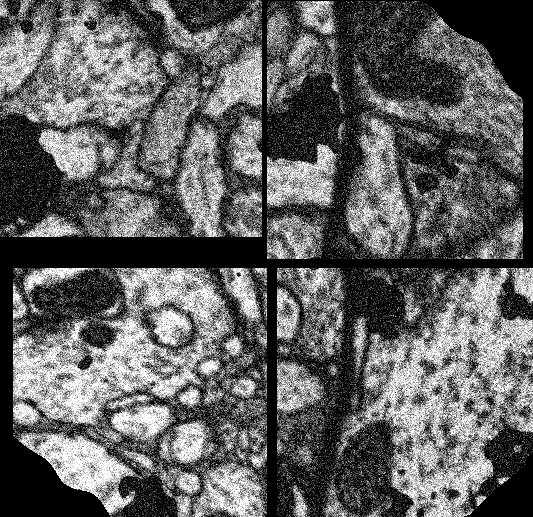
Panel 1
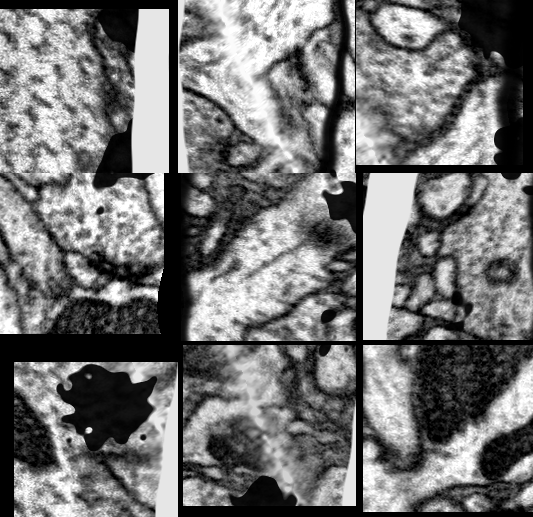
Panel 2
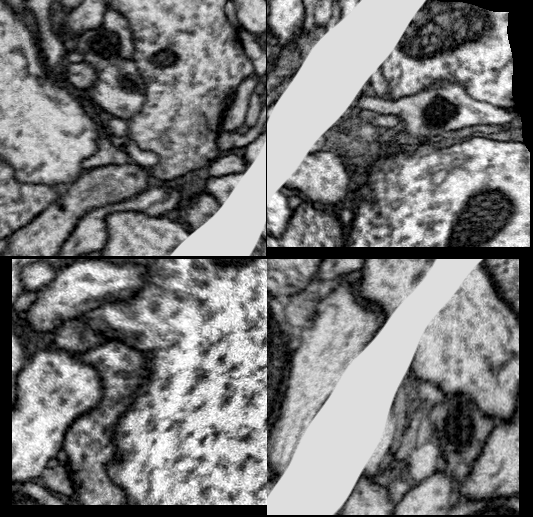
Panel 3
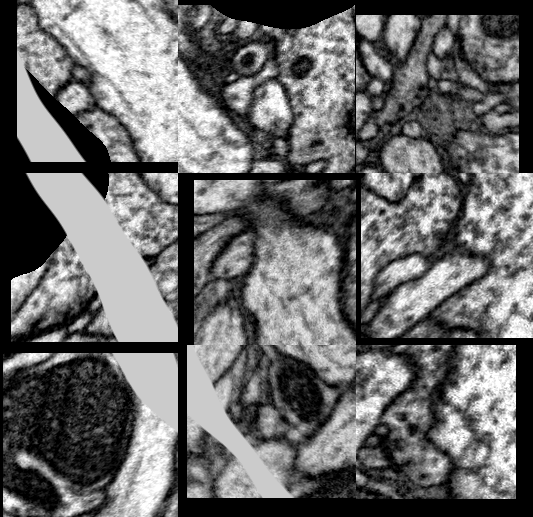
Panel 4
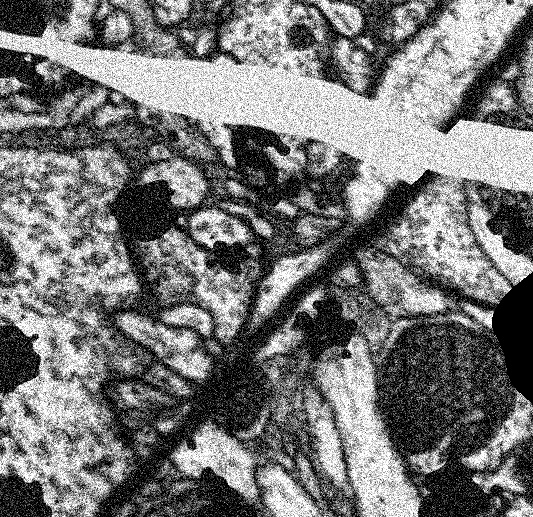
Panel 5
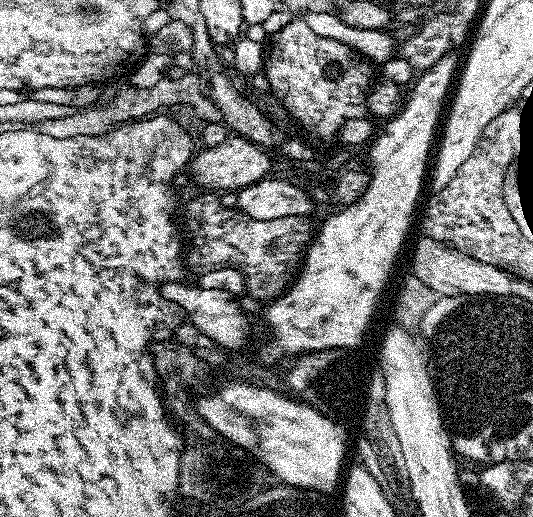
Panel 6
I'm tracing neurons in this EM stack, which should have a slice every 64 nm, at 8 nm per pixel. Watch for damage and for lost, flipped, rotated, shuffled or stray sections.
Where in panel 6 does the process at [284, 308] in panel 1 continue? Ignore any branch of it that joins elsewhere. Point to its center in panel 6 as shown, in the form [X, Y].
[272, 199]

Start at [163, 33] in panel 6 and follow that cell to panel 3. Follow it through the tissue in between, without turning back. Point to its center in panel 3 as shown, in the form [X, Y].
[322, 11]

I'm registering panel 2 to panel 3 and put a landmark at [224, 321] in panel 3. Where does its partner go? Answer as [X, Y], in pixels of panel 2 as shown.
[58, 510]

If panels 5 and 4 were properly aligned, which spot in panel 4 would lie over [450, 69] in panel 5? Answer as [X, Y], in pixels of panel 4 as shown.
[175, 78]

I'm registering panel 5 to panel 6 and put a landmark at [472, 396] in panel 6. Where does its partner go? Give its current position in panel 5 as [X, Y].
[423, 418]

